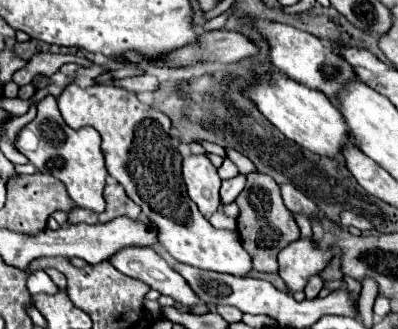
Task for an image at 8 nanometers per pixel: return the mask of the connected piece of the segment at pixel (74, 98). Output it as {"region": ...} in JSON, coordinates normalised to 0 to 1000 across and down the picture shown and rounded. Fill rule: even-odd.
{"region":[[[171,255],[146,292],[146,322],[176,389],[196,395],[231,383],[251,401],[271,529],[291,541],[317,590],[352,626],[357,650],[392,693],[402,748],[447,796],[588,839],[618,839],[618,827],[633,821],[628,784],[588,705],[538,693],[467,590],[452,523],[457,474],[442,462],[447,432],[417,401],[407,371],[387,359],[382,328],[357,316],[337,280],[271,255],[236,255],[221,267]]]}

